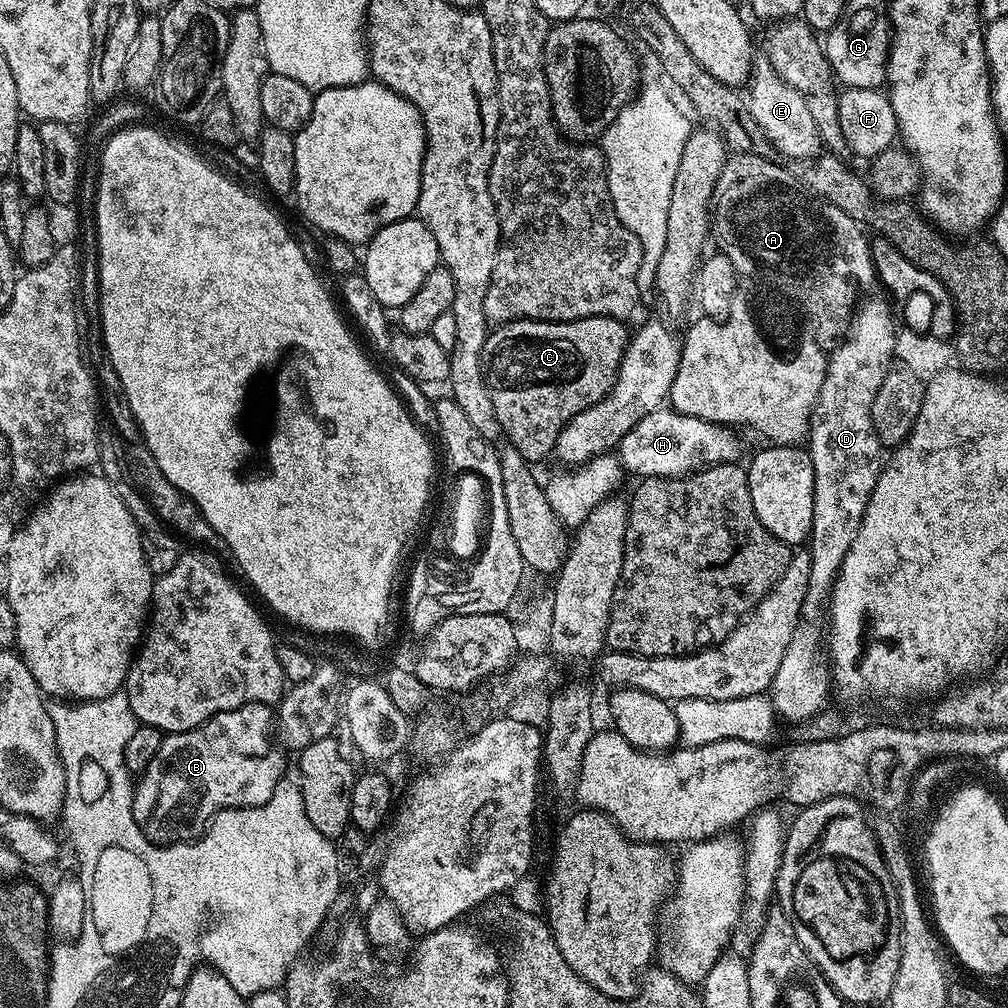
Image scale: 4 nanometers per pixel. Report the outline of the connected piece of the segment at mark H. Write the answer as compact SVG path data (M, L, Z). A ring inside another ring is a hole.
M665 406L651 411L621 438L616 457L629 474L638 478L686 476L713 464L735 463L740 457L740 440L727 425L712 424L692 415L682 415Z

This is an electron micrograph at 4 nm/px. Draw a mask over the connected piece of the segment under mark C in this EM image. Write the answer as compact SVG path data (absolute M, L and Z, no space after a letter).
M591 316L581 320L565 320L563 322L555 320L512 320L509 324L501 324L489 331L482 350L484 381L490 390L490 402L494 402L494 414L500 423L501 433L506 437L506 440L508 436L507 443L516 448L524 460L535 462L535 460L542 459L543 456L551 457L556 447L556 439L560 437L560 431L566 426L566 422L570 422L570 418L574 418L574 414L594 406L608 395L608 391L612 389L616 381L616 375L630 339L630 328L627 328L626 325L624 320L615 320L609 316Z

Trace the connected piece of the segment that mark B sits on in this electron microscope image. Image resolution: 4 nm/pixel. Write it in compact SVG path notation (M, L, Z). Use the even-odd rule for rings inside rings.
M247 704L238 706L229 712L220 712L217 716L211 716L206 723L201 724L199 728L191 728L185 732L174 732L165 735L164 741L158 746L158 754L146 766L146 770L139 773L138 779L134 784L132 793L132 813L138 822L138 826L148 835L149 840L153 842L192 842L204 835L212 820L222 811L223 808L257 808L266 802L274 794L278 782L285 779L284 756L285 753L274 743L274 712L267 704Z

